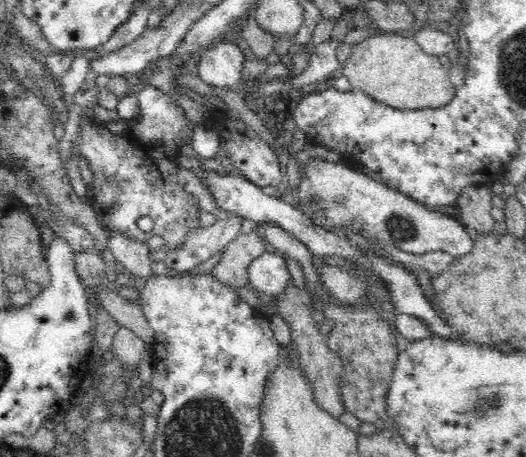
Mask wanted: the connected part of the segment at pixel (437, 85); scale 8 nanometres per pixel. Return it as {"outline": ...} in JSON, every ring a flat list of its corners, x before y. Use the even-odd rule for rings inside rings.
{"outline":[[396,33,374,34,353,45,350,57,343,63,343,69,343,76,348,78,353,90,359,90,379,103,398,110,440,108,449,103,456,92,456,87,450,80,450,71,443,68,437,56,425,53,413,38]]}

